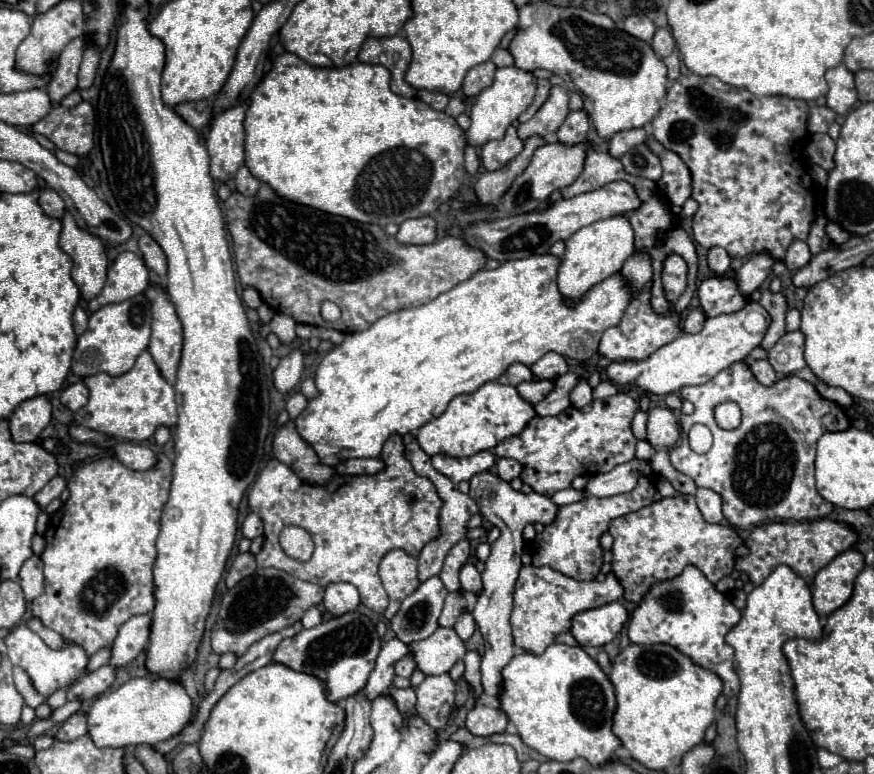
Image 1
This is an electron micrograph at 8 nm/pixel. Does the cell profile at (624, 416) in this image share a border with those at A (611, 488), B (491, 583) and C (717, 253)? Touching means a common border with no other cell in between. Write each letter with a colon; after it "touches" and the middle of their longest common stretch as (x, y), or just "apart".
A: touches (610, 469)
B: touches (541, 494)
C: apart

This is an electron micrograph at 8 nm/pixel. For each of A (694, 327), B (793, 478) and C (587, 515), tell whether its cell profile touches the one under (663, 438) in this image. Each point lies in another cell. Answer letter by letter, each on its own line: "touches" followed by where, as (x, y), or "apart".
A: apart
B: touches (680, 434)
C: apart

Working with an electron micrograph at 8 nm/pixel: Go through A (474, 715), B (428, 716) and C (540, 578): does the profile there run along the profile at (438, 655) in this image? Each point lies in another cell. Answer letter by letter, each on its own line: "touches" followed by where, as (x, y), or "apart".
A: apart
B: touches (437, 674)
C: apart

